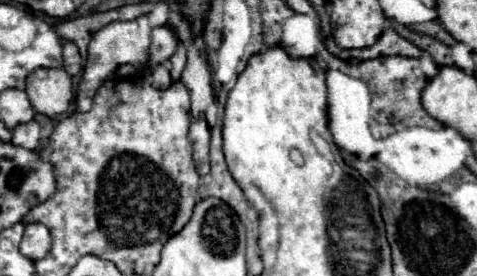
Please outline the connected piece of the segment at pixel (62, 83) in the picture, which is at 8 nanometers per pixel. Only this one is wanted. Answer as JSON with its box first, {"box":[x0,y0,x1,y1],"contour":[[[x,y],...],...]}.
{"box":[27,68,73,118],"contour":[[[41,68],[27,78],[27,96],[37,112],[55,118],[69,108],[69,102],[73,100],[73,84],[63,68]]]}

